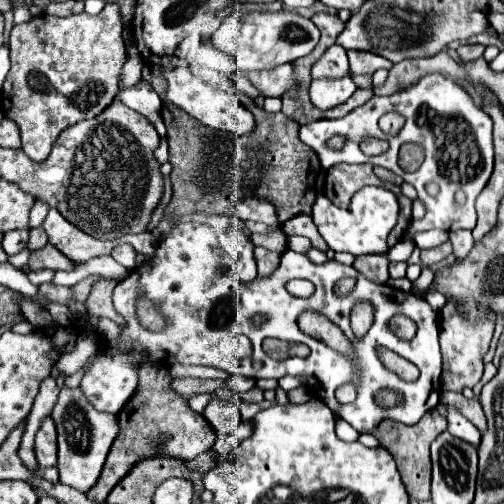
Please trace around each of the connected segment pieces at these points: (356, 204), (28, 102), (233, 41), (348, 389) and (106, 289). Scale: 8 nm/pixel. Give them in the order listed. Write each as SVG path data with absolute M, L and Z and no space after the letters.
M367 186L357 192L349 208L337 208L329 200L321 198L313 206L313 222L319 234L335 252L359 254L381 254L387 252L387 234L397 224L399 204L397 198L386 188Z
M109 2L97 16L89 16L85 12L67 18L41 14L11 30L11 70L1 90L1 112L19 124L23 150L31 160L43 162L49 156L57 136L67 126L95 118L113 102L115 94L119 92L119 76L127 58L121 36L123 28L125 24L119 12L119 4Z
M279 10L279 12L249 12L249 14L233 12L213 32L211 40L215 48L235 58L239 70L267 70L279 64L295 62L301 56L307 56L317 46L319 36L321 32L309 18L303 18L291 10Z
M347 384L347 386L341 386L335 394L337 394L337 402L339 402L339 404L347 404L347 402L353 402L353 400L355 400L357 390L355 390L351 384Z
M101 278L99 282L95 282L93 286L93 292L89 294L87 302L85 302L85 308L89 314L97 314L97 316L105 316L109 320L113 320L117 326L119 326L119 320L121 316L117 316L115 308L113 308L113 288L115 288L115 280L105 280Z

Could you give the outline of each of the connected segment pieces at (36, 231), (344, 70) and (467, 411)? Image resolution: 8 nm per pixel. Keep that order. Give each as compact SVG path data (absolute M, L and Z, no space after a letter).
M33 228L33 230L29 230L29 244L27 244L29 250L43 248L45 244L47 244L47 234L45 234L43 228Z
M333 44L311 68L313 80L317 78L341 78L349 74L349 60L347 50L339 44Z
M443 392L443 394L441 394L441 402L455 406L469 422L473 422L473 424L477 426L479 432L485 432L487 422L485 422L485 414L483 414L483 408L481 408L481 404L479 404L479 398L467 400L467 398L465 398L463 394L459 394L459 392Z

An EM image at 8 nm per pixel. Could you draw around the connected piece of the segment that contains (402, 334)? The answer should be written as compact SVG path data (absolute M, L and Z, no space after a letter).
M404 315L394 316L390 321L389 328L391 328L399 338L403 338L403 340L411 340L417 331L415 322Z

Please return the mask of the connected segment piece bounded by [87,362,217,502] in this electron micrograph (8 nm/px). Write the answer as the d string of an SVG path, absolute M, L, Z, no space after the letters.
M143 364L139 368L139 392L127 402L127 406L119 412L119 436L111 446L111 452L107 456L107 462L103 466L103 472L97 480L97 484L87 492L91 500L103 502L107 494L113 490L117 482L121 482L133 464L145 458L153 456L165 456L165 458L177 458L177 460L193 460L201 452L207 452L215 442L215 430L209 426L207 420L203 420L201 414L193 412L187 406L187 400L179 396L171 386L171 376L165 366L161 364Z

